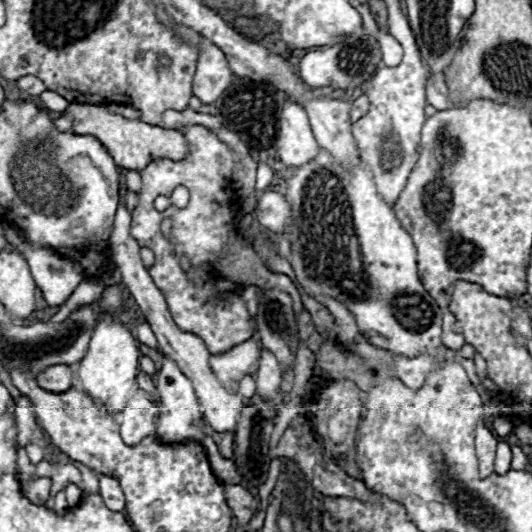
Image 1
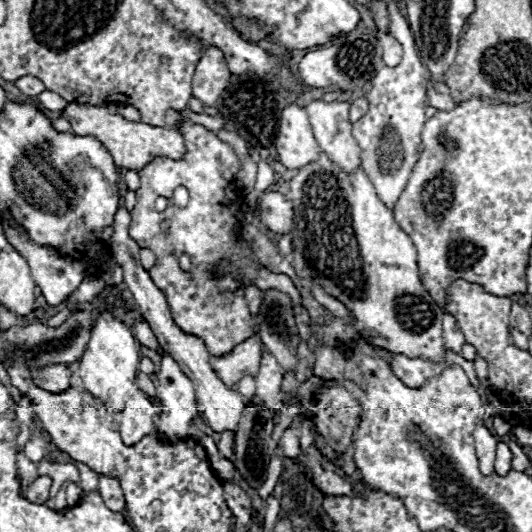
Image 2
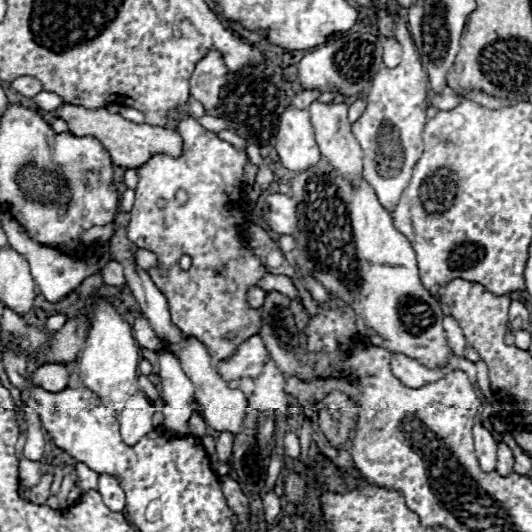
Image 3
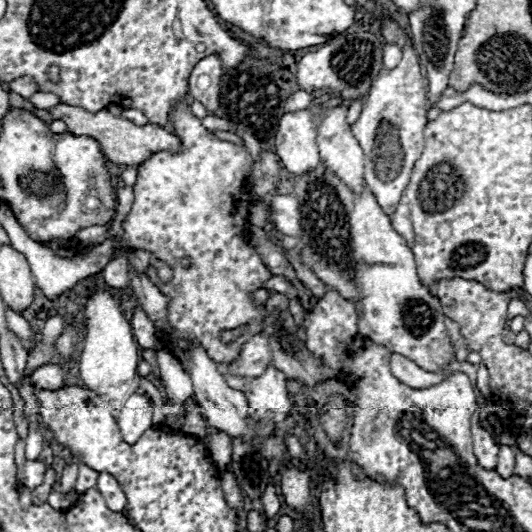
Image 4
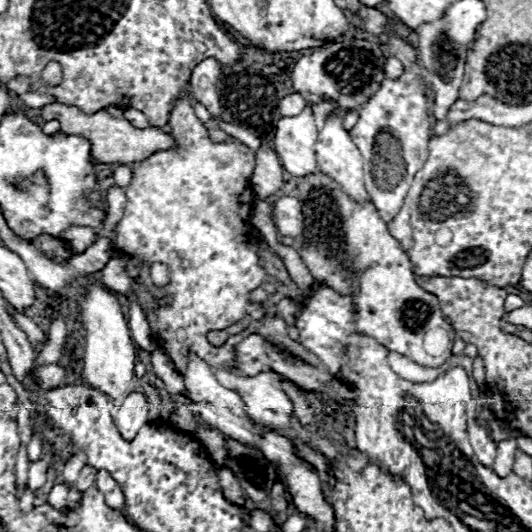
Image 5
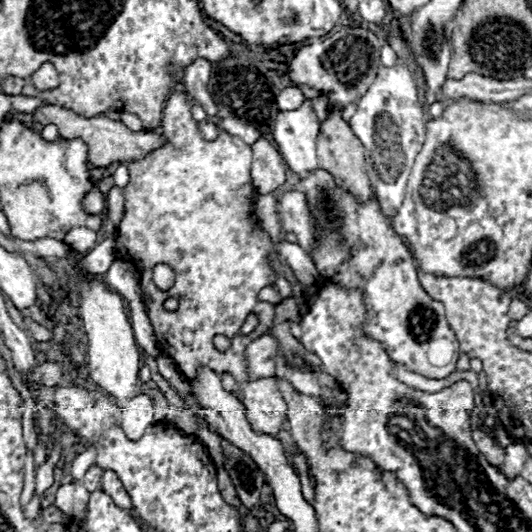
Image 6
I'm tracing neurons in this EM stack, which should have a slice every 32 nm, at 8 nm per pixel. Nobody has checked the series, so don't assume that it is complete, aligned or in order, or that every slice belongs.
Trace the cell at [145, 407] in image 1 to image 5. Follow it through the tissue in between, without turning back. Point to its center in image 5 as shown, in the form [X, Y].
[132, 416]

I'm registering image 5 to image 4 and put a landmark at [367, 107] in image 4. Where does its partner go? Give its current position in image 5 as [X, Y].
[366, 114]

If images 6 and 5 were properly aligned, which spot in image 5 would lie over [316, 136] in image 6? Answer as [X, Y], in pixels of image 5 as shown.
[315, 142]

